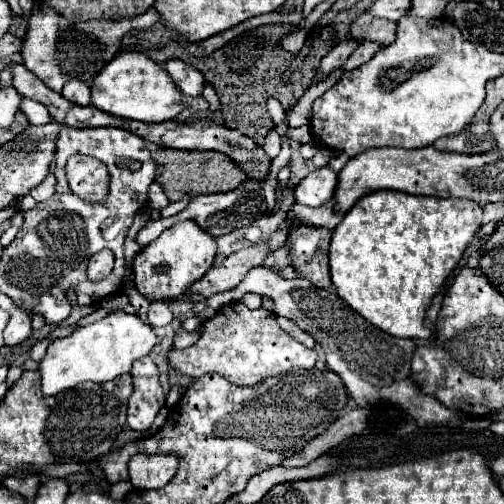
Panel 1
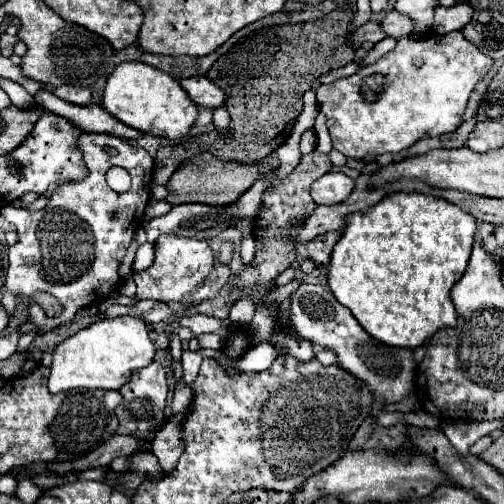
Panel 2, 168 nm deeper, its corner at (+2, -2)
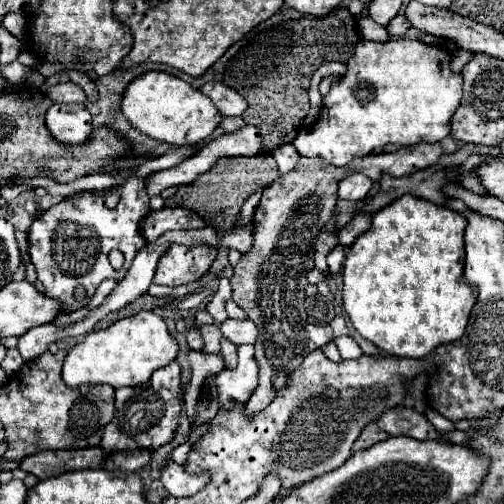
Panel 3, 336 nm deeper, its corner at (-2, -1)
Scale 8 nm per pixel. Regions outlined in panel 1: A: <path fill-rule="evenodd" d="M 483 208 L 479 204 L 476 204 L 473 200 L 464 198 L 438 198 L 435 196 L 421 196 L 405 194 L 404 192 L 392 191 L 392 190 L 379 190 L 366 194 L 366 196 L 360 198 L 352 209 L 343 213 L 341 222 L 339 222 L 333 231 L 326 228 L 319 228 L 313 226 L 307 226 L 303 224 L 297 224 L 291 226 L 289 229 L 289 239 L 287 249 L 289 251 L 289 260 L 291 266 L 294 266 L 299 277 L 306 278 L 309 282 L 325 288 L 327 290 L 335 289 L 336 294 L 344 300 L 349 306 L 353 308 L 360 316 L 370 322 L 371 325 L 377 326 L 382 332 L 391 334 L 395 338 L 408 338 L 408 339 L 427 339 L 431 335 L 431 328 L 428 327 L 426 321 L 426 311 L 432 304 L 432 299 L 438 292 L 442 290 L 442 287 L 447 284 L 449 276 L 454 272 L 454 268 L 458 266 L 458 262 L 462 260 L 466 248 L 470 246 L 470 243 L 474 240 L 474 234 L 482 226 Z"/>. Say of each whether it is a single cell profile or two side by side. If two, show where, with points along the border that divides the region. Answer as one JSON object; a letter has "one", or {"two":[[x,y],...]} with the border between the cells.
{"A":{"two":[[332,231],[328,247],[328,266],[333,288]]}}

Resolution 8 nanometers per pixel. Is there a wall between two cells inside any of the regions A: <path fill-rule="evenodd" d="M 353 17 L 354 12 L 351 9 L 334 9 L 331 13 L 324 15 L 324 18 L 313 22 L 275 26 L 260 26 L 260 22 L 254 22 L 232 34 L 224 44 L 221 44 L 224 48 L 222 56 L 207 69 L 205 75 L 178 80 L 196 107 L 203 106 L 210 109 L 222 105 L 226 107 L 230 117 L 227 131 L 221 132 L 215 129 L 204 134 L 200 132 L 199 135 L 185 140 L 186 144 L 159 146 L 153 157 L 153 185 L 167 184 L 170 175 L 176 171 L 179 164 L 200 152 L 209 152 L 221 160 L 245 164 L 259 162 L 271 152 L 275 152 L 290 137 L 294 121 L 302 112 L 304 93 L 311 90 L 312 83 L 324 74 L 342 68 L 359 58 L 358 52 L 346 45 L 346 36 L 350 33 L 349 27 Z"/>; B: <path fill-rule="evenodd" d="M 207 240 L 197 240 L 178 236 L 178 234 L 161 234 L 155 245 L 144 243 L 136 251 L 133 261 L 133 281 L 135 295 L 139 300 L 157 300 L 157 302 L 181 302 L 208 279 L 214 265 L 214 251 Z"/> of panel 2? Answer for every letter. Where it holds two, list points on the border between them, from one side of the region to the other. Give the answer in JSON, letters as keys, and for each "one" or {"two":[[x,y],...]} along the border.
{"A":{"two":[[205,75],[207,79],[215,83],[223,91],[225,96],[223,104]]},"B":{"two":[[155,245],[153,247],[153,261],[151,264],[148,267],[133,272]]}}

